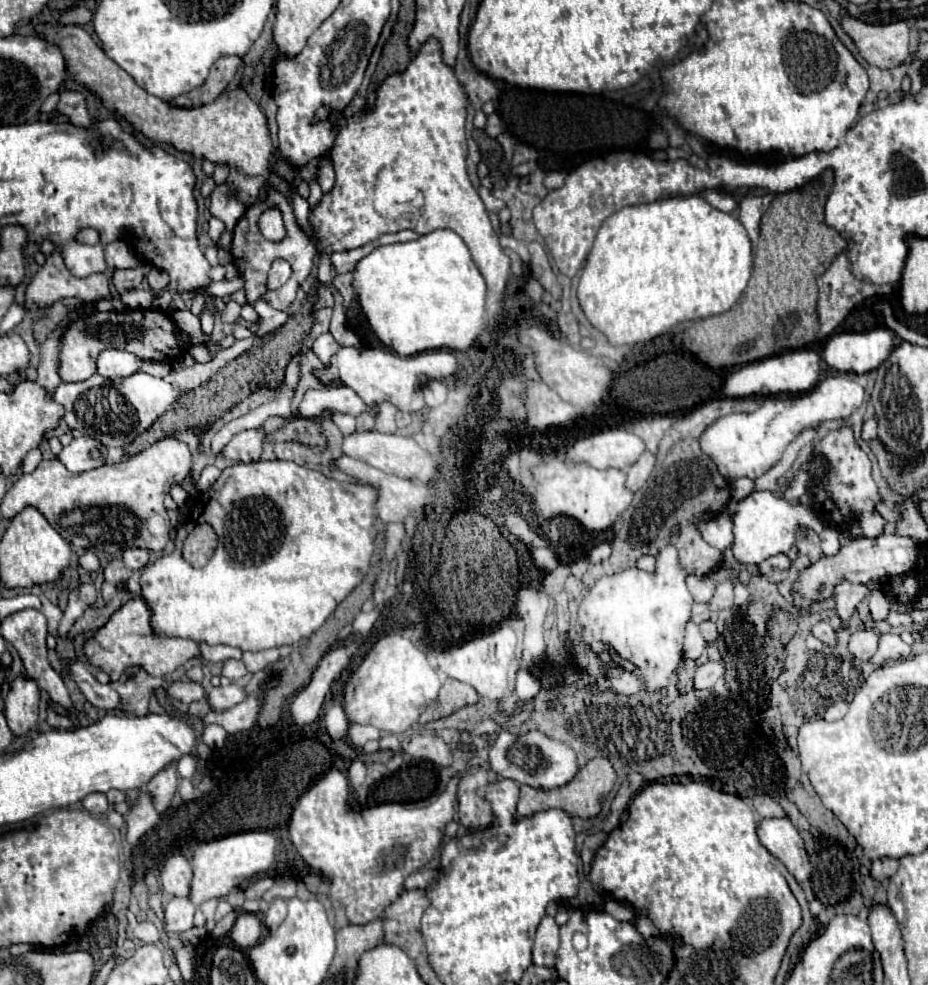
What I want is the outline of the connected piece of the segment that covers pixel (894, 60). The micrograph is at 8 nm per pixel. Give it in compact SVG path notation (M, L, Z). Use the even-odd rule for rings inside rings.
M842 9L840 25L870 65L890 69L900 65L910 53L910 29L907 21L872 25L846 15L846 9Z

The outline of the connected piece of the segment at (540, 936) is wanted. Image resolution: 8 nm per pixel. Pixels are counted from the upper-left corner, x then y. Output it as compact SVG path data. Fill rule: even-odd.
M546 915L536 931L534 949L532 949L532 963L554 969L556 951L558 951L558 925L554 923L554 917Z

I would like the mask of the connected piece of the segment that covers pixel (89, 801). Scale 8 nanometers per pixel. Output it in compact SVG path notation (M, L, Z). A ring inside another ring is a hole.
M90 793L82 799L82 807L94 815L100 815L100 813L106 813L108 809L108 801L106 801L106 795L104 793Z

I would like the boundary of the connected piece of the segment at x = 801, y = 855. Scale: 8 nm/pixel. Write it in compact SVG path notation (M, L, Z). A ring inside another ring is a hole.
M788 817L762 821L758 827L758 839L776 859L782 861L786 871L798 883L810 879L812 865L804 841Z

